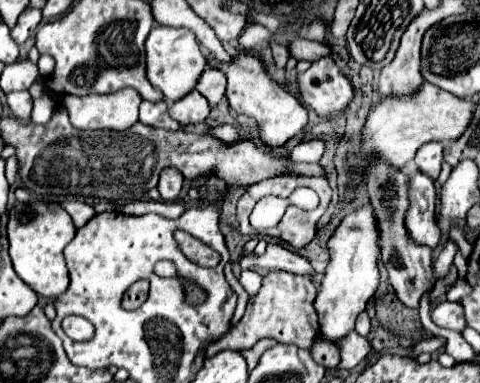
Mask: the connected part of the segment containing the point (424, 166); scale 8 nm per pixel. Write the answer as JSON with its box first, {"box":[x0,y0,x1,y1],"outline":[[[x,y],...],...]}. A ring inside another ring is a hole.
{"box":[414,142,444,180],"outline":[[[428,142],[428,144],[424,144],[424,146],[416,152],[416,158],[414,158],[416,166],[418,166],[424,174],[428,174],[430,178],[434,178],[434,180],[438,178],[440,168],[442,168],[442,150],[444,150],[442,142]]]}

